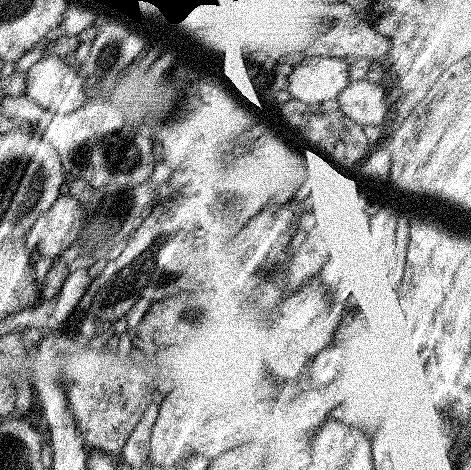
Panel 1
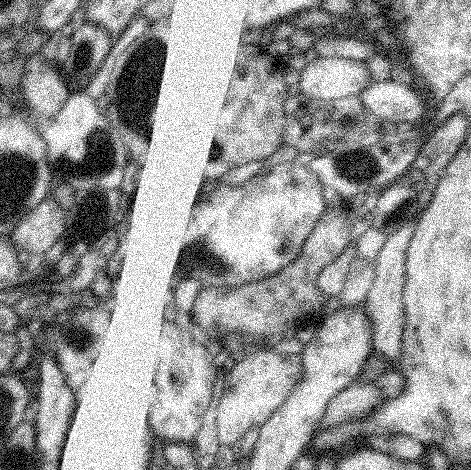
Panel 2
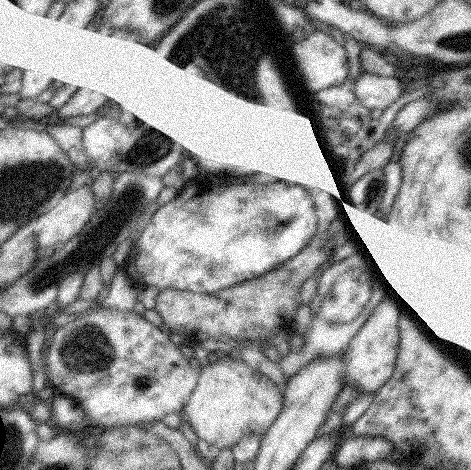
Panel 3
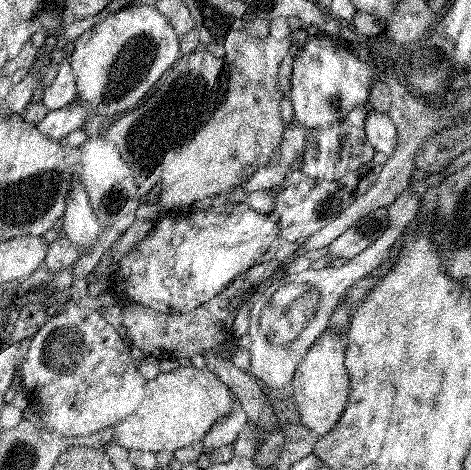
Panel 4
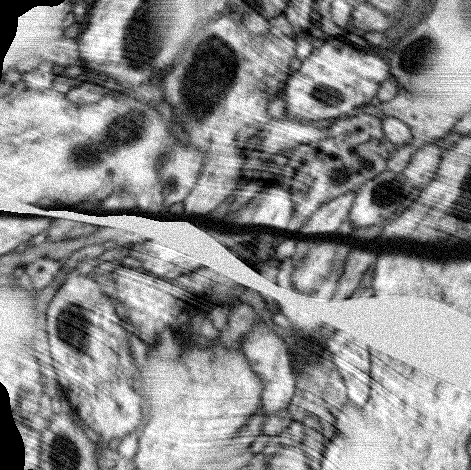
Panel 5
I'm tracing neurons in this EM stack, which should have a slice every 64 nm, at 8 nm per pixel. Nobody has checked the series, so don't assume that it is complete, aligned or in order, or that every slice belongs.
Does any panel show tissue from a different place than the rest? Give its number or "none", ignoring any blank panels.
none

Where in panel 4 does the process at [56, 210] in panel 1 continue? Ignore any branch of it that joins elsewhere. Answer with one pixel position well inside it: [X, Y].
[25, 256]

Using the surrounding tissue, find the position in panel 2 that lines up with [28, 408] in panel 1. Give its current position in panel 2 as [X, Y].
[25, 363]

